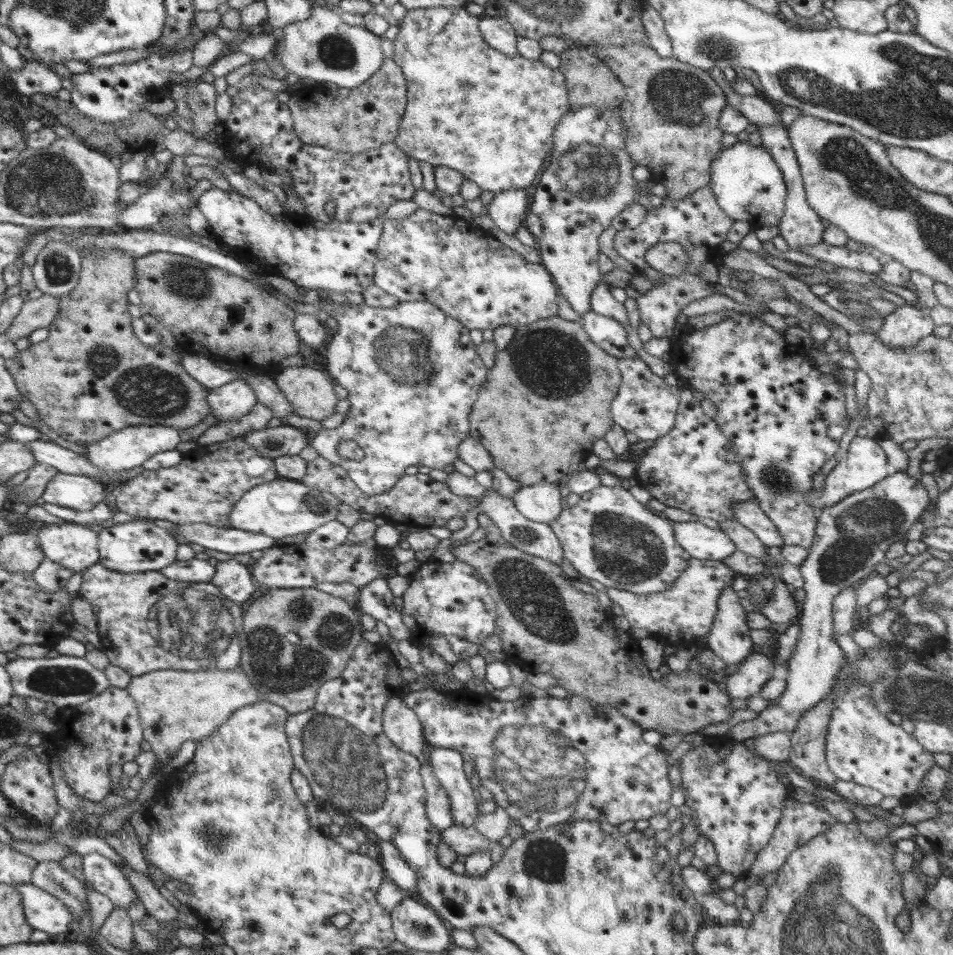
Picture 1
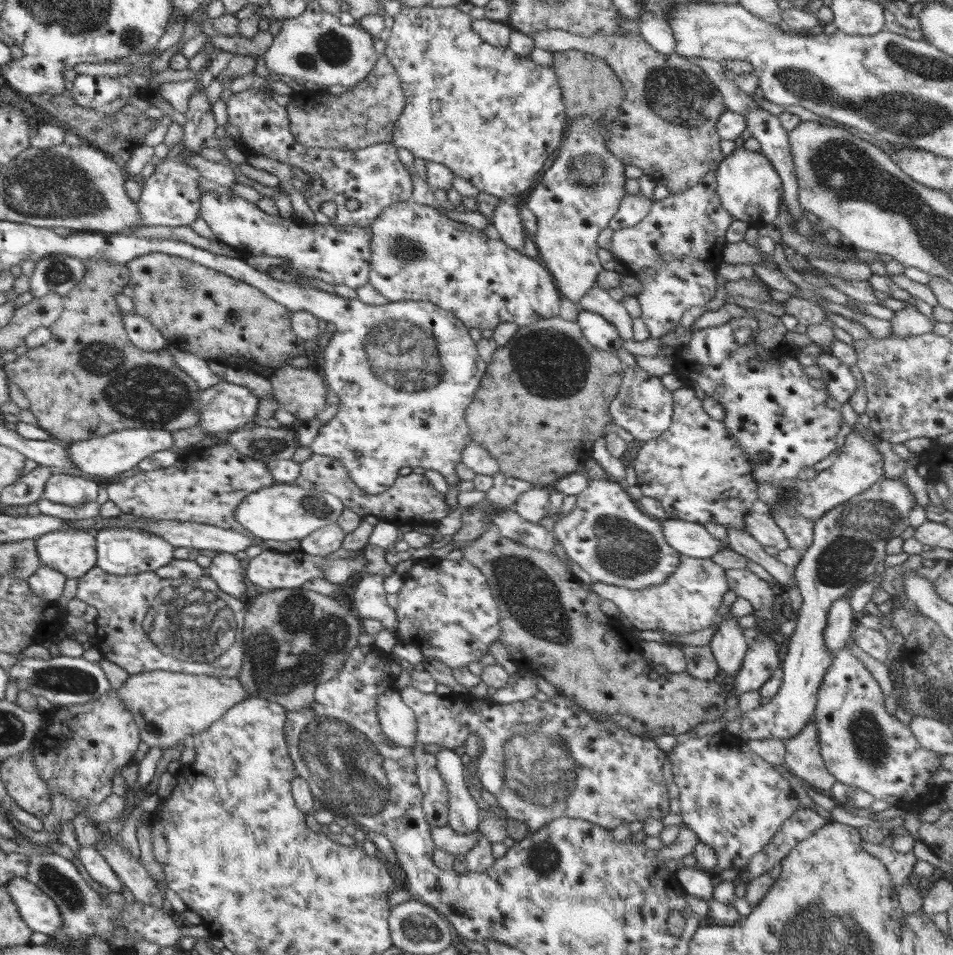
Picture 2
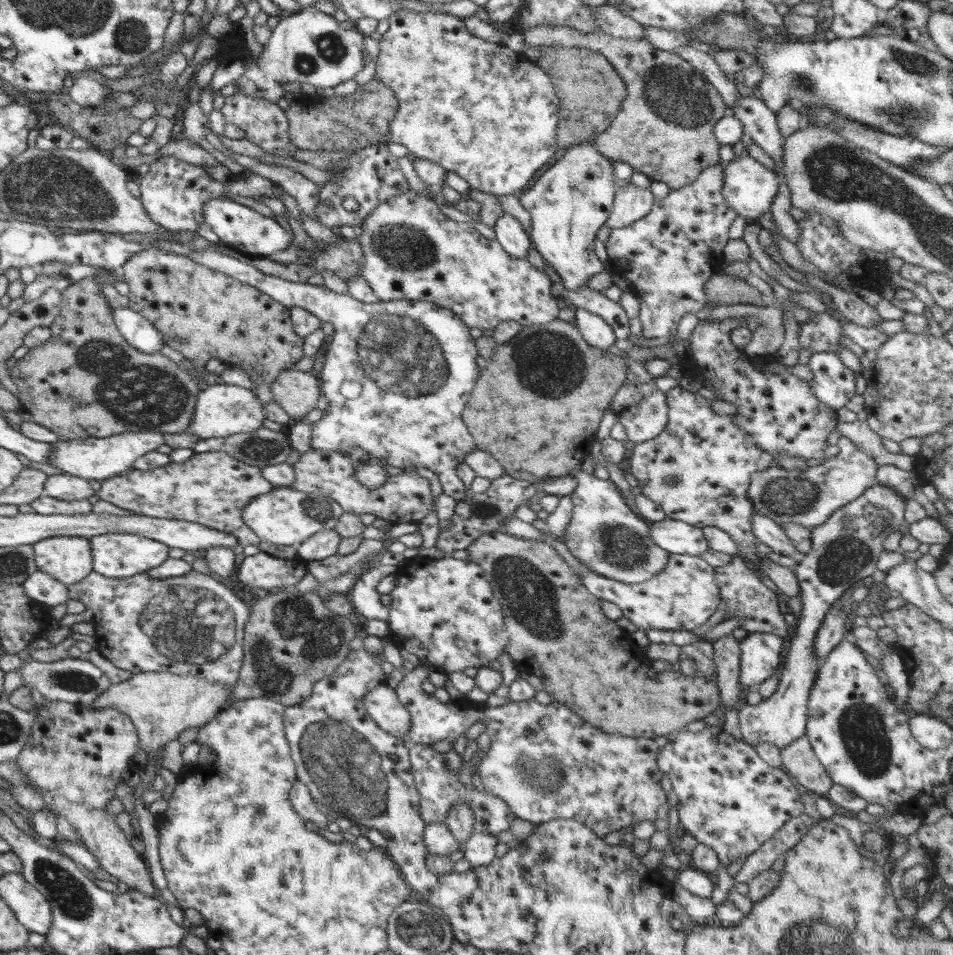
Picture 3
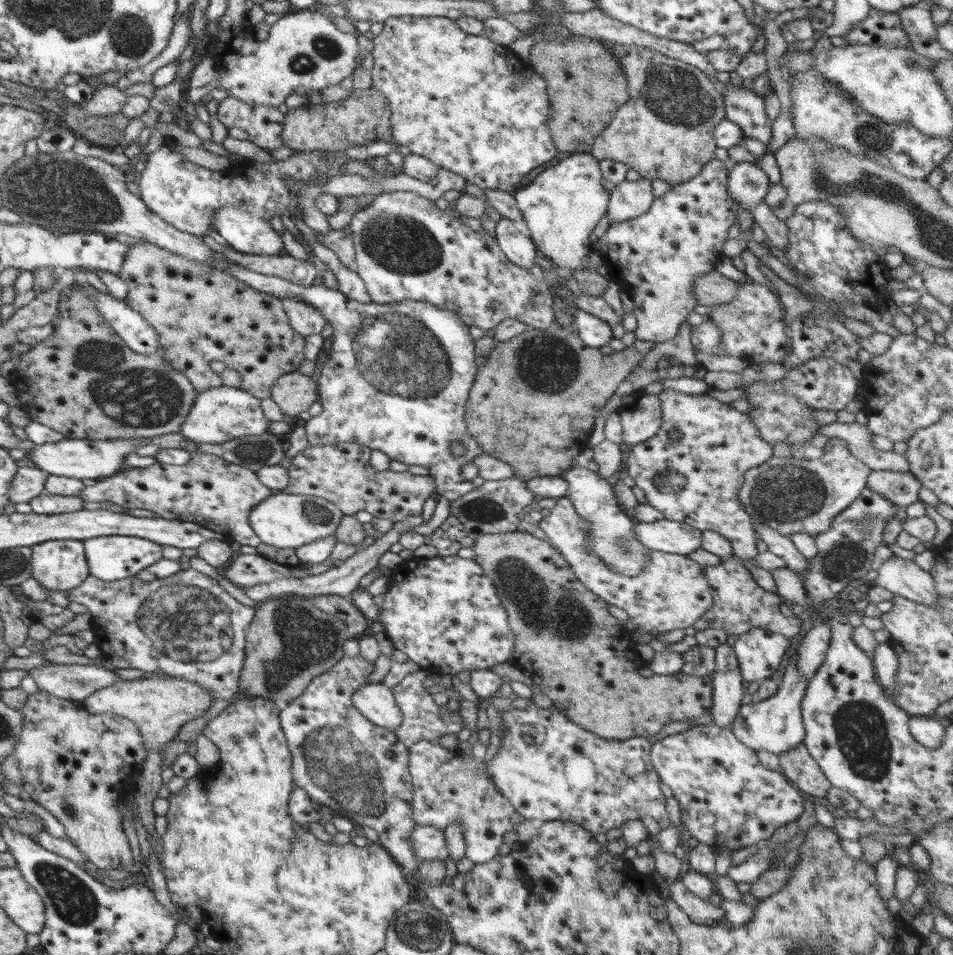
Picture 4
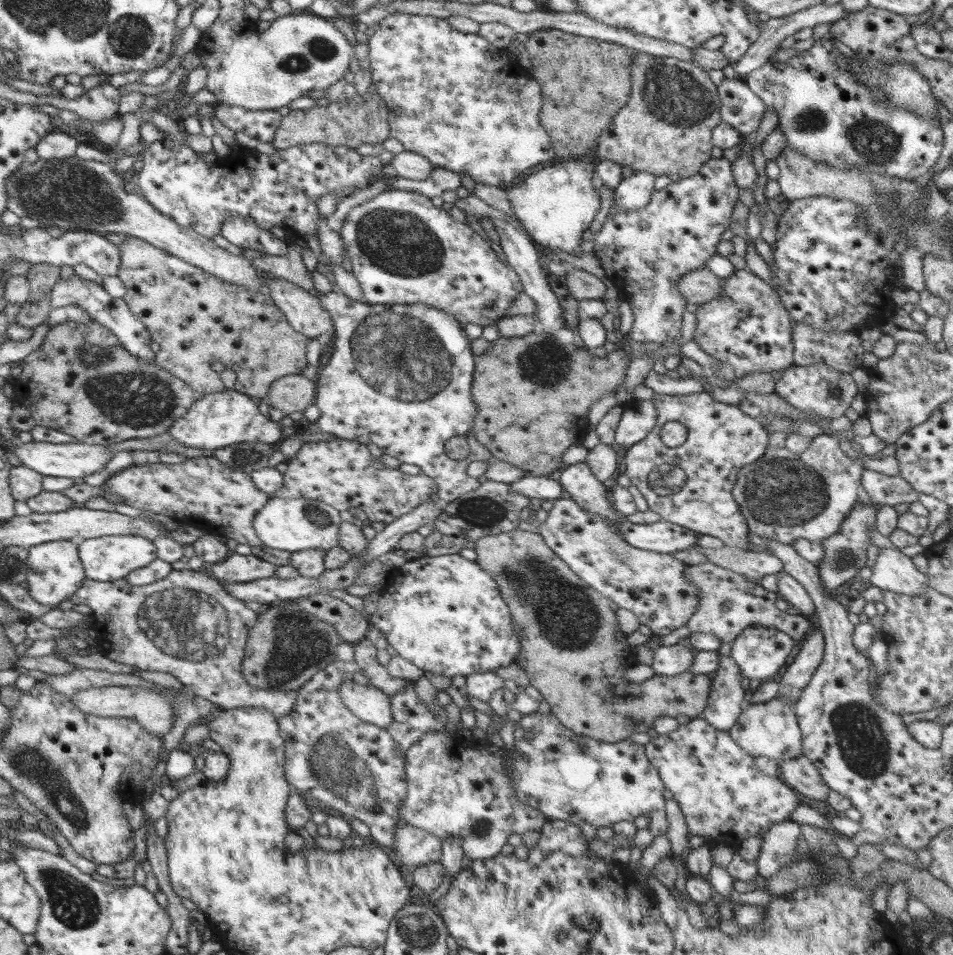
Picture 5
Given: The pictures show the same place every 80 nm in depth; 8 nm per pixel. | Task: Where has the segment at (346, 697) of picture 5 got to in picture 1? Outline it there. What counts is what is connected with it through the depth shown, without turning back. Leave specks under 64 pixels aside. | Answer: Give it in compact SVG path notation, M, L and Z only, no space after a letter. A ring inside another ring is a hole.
M393 693L383 710L385 735L404 752L422 757L425 738L417 714L408 708L401 694Z

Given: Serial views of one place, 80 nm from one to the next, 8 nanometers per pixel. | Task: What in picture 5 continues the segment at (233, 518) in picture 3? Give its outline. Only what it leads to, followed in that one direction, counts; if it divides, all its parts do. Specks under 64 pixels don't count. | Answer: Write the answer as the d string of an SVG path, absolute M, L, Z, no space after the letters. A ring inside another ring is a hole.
M202 456L199 458L186 459L184 462L176 463L139 463L130 465L128 468L113 474L97 487L88 486L84 482L74 480L75 485L65 490L64 496L74 501L80 508L85 508L86 501L94 497L102 497L105 490L111 490L126 501L126 505L132 506L140 511L150 511L162 514L174 519L182 525L194 526L194 528L206 531L210 535L228 536L238 544L245 544L251 548L263 544L254 531L254 516L268 504L268 496L251 481L250 475L222 464L213 456Z

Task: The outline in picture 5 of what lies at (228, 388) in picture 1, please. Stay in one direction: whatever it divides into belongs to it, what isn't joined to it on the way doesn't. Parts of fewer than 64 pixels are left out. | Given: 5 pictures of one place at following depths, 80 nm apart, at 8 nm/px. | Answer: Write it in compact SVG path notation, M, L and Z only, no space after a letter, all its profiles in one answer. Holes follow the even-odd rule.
M224 388L220 392L197 398L188 412L174 422L168 433L184 446L214 450L248 441L270 442L277 445L282 439L281 425L262 415L256 403L248 395L233 388Z

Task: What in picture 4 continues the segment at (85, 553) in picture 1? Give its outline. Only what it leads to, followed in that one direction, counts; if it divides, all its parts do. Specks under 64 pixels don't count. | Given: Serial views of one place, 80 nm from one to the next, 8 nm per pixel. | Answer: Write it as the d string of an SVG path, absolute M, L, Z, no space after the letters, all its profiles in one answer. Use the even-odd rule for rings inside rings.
M48 540L34 544L31 550L31 577L51 591L66 593L90 575L84 544L80 540Z

